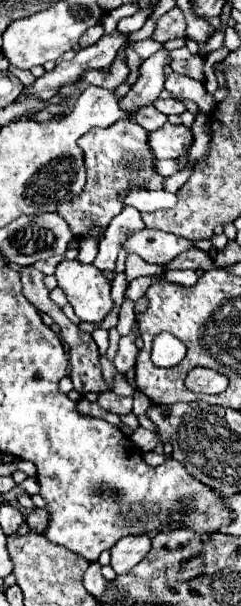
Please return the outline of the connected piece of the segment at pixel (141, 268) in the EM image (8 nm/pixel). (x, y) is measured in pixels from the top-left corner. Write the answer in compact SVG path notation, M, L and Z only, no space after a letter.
M128 255L124 273L126 273L126 283L130 283L130 281L132 281L132 279L136 279L136 277L164 273L164 267L162 267L162 265L150 265L150 263L142 261L138 255Z

